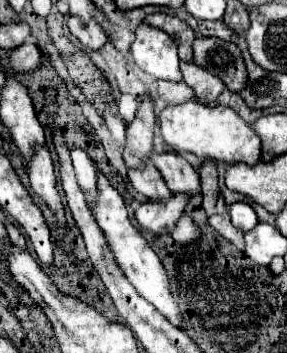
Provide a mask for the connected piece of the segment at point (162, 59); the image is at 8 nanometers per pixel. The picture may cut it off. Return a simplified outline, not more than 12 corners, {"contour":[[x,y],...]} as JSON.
{"contour":[[141,24],[135,64],[155,80],[181,80],[177,44]]}

